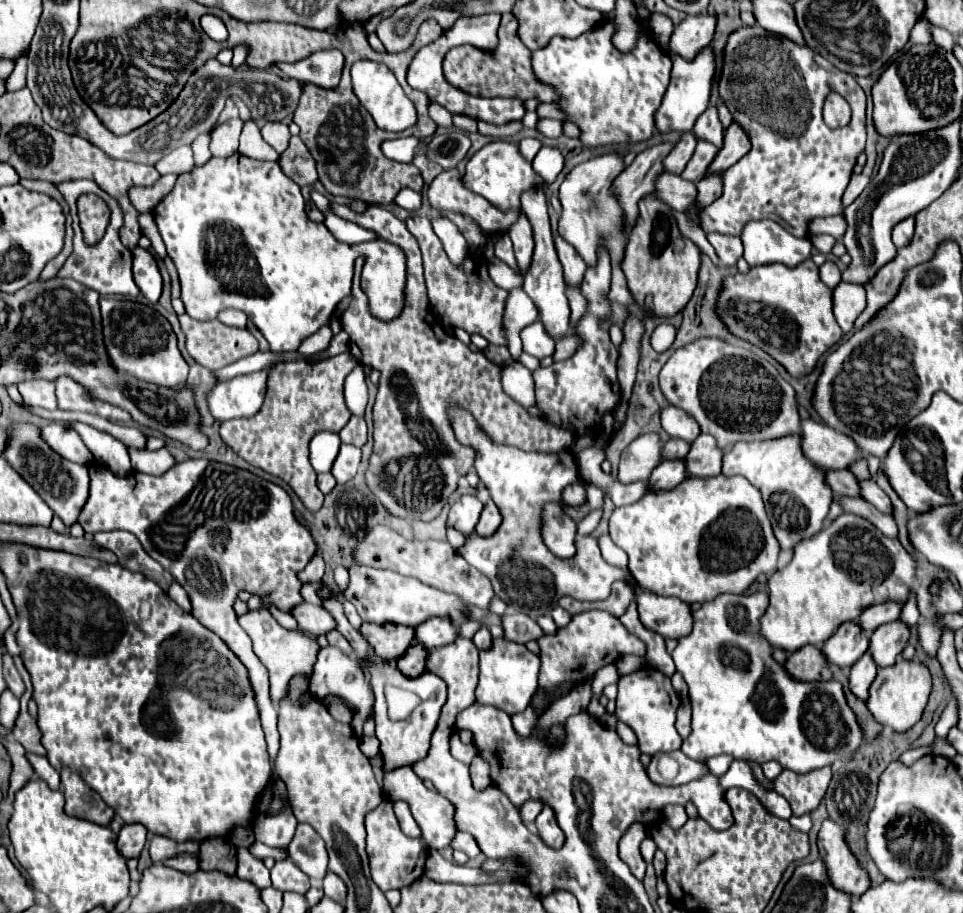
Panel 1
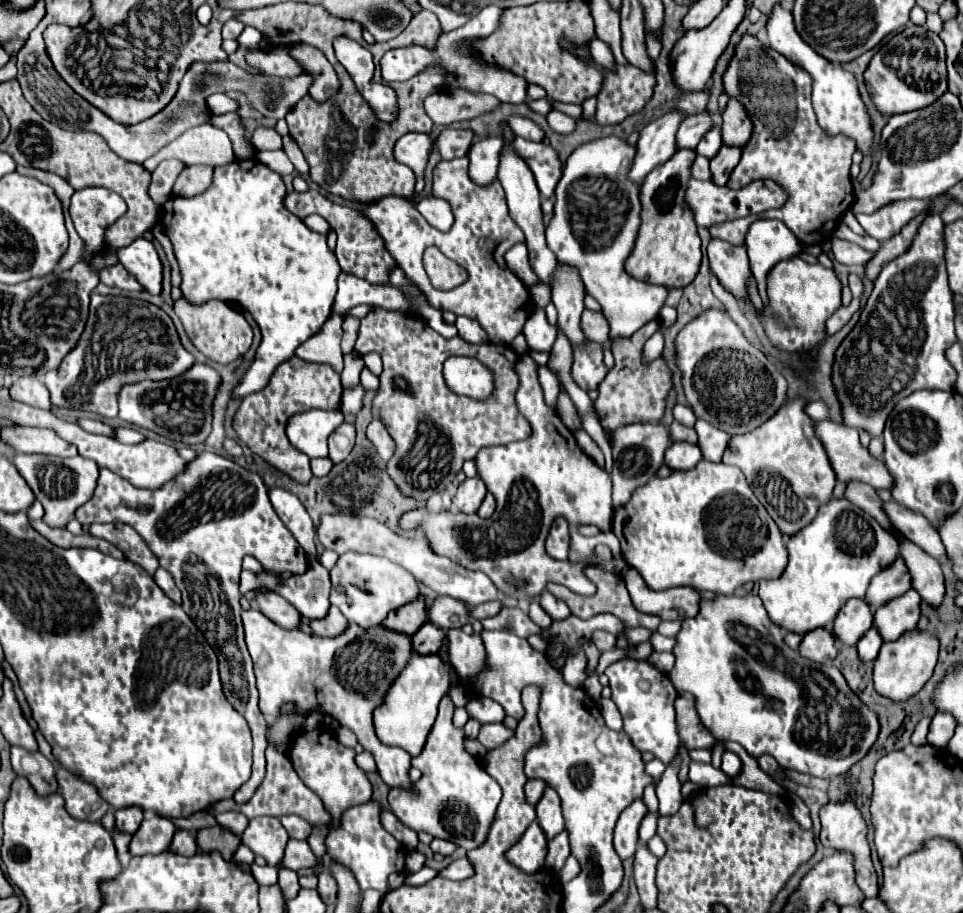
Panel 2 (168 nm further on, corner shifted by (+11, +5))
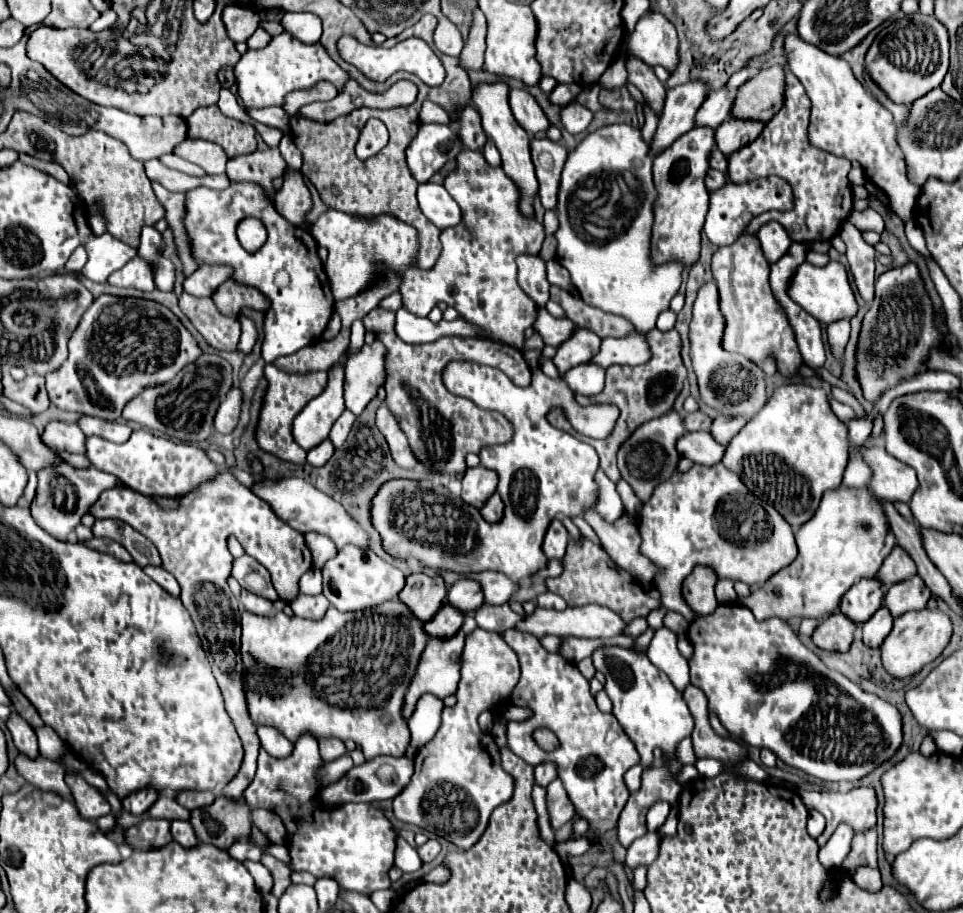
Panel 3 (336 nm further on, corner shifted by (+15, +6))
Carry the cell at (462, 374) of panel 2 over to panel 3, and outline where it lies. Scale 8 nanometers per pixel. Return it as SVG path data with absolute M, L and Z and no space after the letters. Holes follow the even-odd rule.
M455 360L443 370L443 384L455 396L463 396L482 409L497 410L513 425L511 442L487 446L479 452L481 466L499 476L497 492L505 504L503 518L495 524L485 522L477 508L465 504L441 484L435 486L431 480L397 480L387 482L373 500L373 526L383 538L383 548L397 558L411 556L427 568L461 574L495 570L519 582L547 566L541 542L549 522L559 516L583 516L585 510L597 504L597 452L589 444L549 424L547 414L551 408L577 408L577 402L565 382L545 376L539 366L533 368L531 384L517 388L497 368ZM510 494L519 494L519 500L511 500Z

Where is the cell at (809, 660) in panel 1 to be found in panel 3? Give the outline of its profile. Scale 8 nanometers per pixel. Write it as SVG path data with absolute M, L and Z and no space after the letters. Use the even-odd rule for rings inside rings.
M843 614L827 616L819 622L815 628L811 642L821 650L833 650L833 652L847 652L853 642L853 630L857 624L849 622Z

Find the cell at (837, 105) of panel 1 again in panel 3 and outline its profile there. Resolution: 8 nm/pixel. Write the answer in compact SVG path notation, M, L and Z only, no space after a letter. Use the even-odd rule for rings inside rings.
M795 34L785 36L783 48L787 54L787 68L801 80L813 104L809 124L809 140L813 146L857 160L867 178L891 198L893 212L907 222L915 214L919 190L907 180L905 160L895 142L897 128L893 114L873 100L869 90L853 76L851 66L843 58L833 58L831 54L817 50L817 46L809 46Z

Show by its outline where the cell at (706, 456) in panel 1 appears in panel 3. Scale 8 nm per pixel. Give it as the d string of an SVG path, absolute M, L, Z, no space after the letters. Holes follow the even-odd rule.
M717 416L711 422L711 436L715 438L715 442L719 444L729 444L731 438L745 426L745 422L741 422L741 418L725 418L725 416Z

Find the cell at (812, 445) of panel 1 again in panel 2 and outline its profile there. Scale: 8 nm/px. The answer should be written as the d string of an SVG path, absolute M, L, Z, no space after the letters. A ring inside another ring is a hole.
M819 421L817 435L827 449L833 471L837 473L837 481L861 481L861 483L869 483L875 489L891 489L893 487L893 477L889 475L883 459L873 457L867 447L861 447L859 431L855 427L847 427L843 423L835 423L835 421Z

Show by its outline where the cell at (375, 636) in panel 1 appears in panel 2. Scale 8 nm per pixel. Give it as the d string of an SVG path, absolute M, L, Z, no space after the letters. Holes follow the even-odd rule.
M421 595L421 599L413 599L413 603L405 603L405 607L391 611L389 619L383 625L399 633L413 635L427 621L427 609L429 605L425 603L425 597Z

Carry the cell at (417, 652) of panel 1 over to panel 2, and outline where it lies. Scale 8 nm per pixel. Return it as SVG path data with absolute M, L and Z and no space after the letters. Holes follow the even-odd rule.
M425 623L425 627L421 627L415 635L413 635L413 647L417 653L421 655L427 655L427 653L437 653L443 645L443 639L445 639L445 633L435 627L433 623Z

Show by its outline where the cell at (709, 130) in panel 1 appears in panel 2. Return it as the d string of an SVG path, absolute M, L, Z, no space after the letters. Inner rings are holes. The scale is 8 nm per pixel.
M713 127L711 133L707 133L703 137L703 141L697 145L697 153L705 155L707 159L713 159L717 155L717 151L719 151L721 145L723 145L723 141L721 141L721 129Z

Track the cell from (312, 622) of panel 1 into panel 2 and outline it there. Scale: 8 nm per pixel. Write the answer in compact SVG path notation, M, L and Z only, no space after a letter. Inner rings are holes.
M257 593L255 597L259 611L269 617L273 623L285 627L285 629L295 629L299 627L299 611L285 599L281 599L281 595L277 593Z

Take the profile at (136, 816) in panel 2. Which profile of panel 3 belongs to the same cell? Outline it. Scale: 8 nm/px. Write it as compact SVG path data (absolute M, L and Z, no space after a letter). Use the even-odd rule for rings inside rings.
M141 790L137 794L129 794L127 798L123 798L121 804L123 804L125 812L135 814L135 816L143 816L153 806L155 800L157 800L157 794L153 794L153 790Z

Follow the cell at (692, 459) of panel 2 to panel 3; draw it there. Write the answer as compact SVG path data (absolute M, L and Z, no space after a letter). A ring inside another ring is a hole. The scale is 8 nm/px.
M687 432L677 440L677 452L703 466L713 466L715 462L721 462L725 446L717 444L709 432Z

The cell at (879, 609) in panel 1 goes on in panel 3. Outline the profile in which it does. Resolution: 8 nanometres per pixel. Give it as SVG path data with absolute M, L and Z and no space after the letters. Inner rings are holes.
M895 546L893 552L885 558L885 562L883 562L883 566L875 578L881 582L883 588L887 588L887 586L899 584L899 582L903 582L915 574L917 574L915 562L909 558L909 554L905 554L905 550Z

